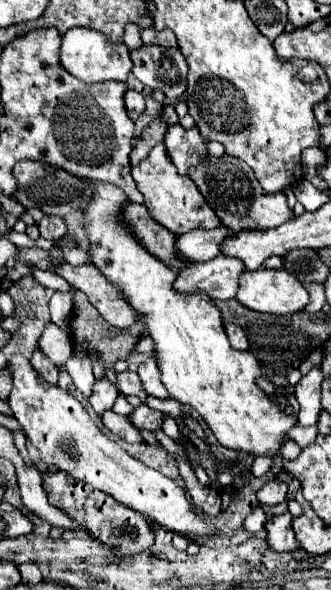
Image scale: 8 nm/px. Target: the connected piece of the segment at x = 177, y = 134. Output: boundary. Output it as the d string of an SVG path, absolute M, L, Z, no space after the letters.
M181 125L167 127L165 135L167 155L181 175L187 175L187 167L197 165L205 157L205 145L207 141L199 135L197 127L189 131L185 131Z

